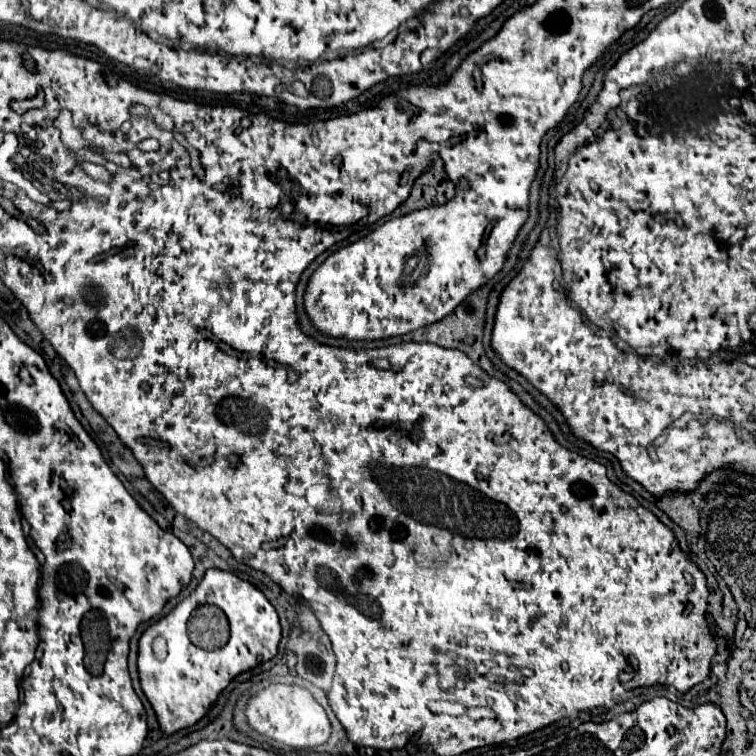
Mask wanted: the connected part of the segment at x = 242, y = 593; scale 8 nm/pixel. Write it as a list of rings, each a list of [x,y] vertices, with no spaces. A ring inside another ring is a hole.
[[[207,569],[195,591],[185,597],[169,615],[151,625],[139,639],[139,679],[143,693],[157,713],[161,731],[175,733],[183,727],[195,725],[235,675],[273,659],[277,655],[279,641],[281,625],[277,611],[269,603],[269,599],[255,585],[239,579],[235,573],[223,569]],[[205,603],[221,607],[231,625],[231,639],[225,647],[215,651],[195,647],[187,633],[189,613],[197,605]],[[155,637],[163,637],[167,641],[169,653],[165,661],[157,661],[153,657],[151,643]]]

